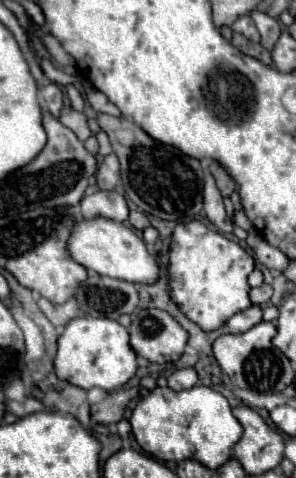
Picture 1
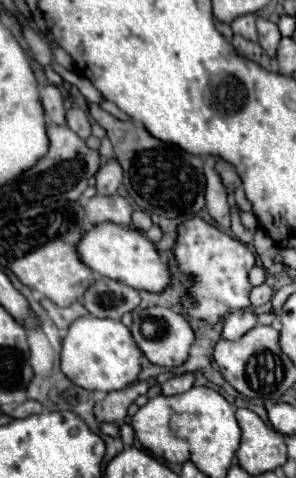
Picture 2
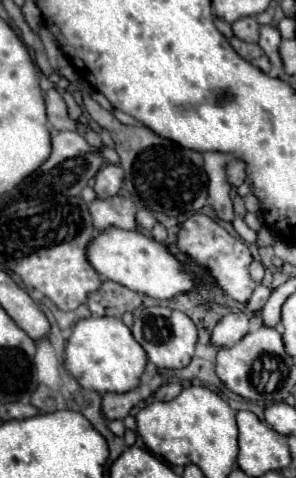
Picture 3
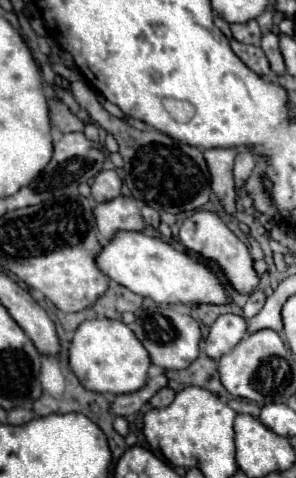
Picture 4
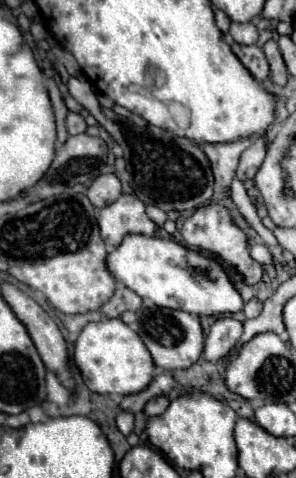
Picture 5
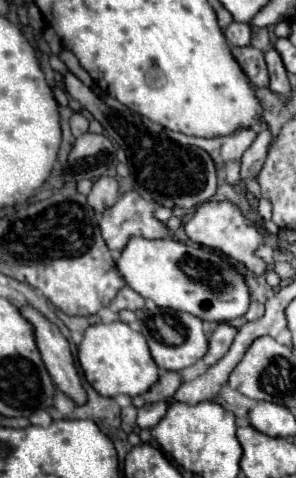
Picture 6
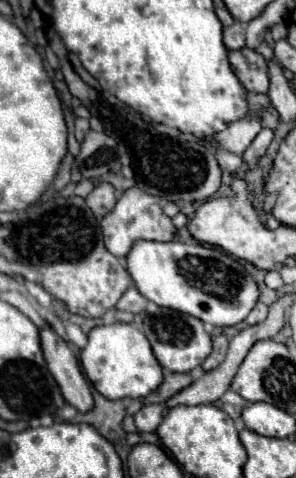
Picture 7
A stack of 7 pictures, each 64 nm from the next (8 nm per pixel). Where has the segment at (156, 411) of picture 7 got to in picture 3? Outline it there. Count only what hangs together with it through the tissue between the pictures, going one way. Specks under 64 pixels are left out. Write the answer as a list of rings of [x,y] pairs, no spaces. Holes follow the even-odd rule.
[[[168,382],[168,384],[162,384],[154,396],[156,396],[156,400],[172,400],[182,392],[182,388],[184,386],[180,382]]]

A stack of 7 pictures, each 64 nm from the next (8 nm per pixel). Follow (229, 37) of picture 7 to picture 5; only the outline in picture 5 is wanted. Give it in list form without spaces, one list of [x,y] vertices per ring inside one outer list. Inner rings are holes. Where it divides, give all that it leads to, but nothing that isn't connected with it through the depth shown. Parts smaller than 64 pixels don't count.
[[[232,22],[230,24],[230,36],[238,44],[256,44],[256,40],[258,40],[258,28],[252,22],[246,22],[246,24]]]

